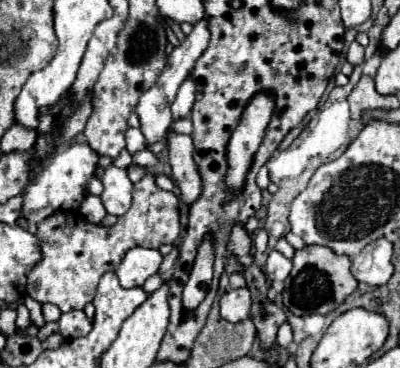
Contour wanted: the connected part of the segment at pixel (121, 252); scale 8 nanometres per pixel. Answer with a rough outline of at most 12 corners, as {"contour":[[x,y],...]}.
{"contour":[[147,174],[111,228],[77,212],[37,228],[27,294],[83,310],[127,250],[173,244],[173,192]]}

